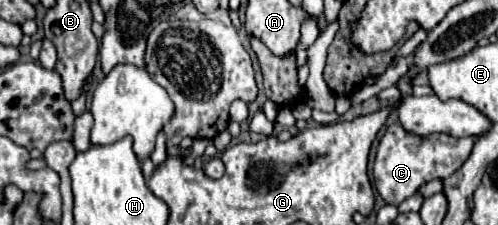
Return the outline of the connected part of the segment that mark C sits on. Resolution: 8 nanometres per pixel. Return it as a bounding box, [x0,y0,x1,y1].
[373,123,475,205]

